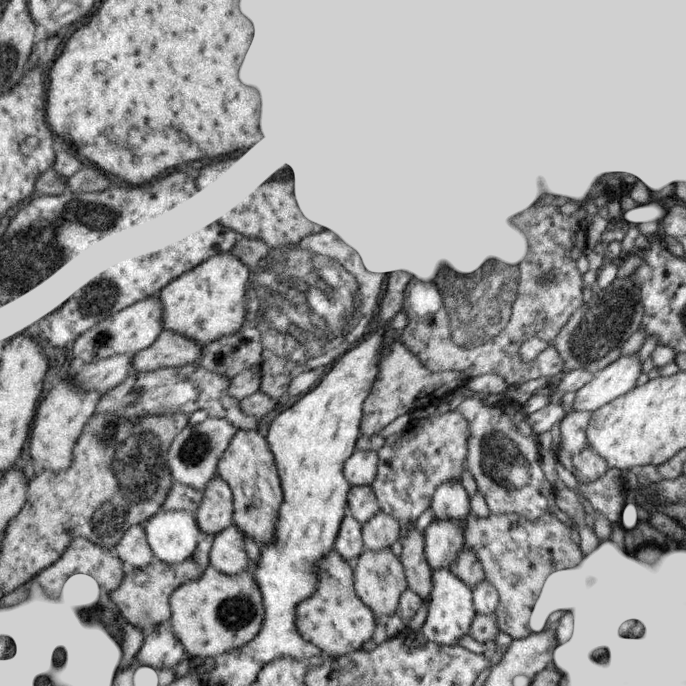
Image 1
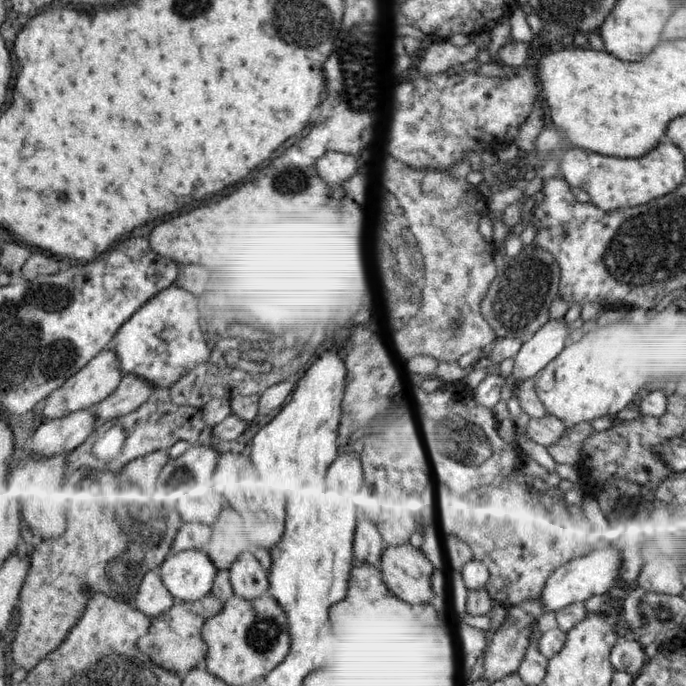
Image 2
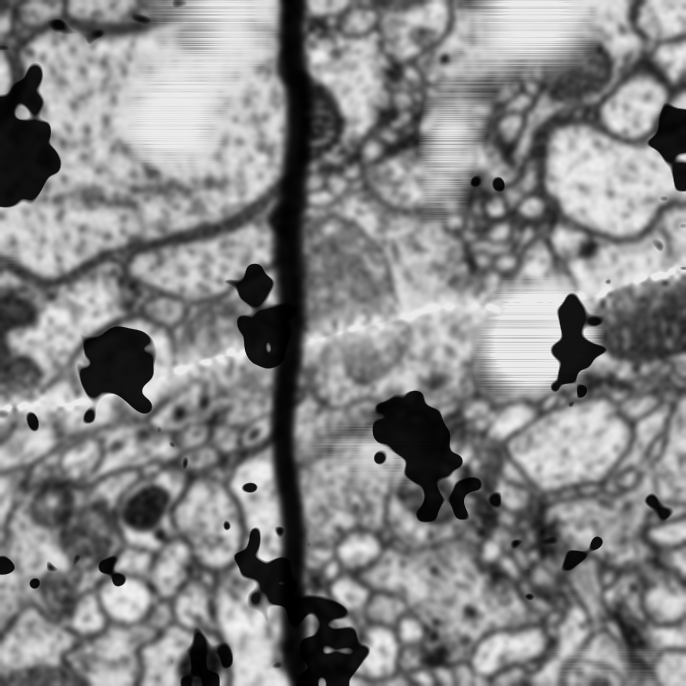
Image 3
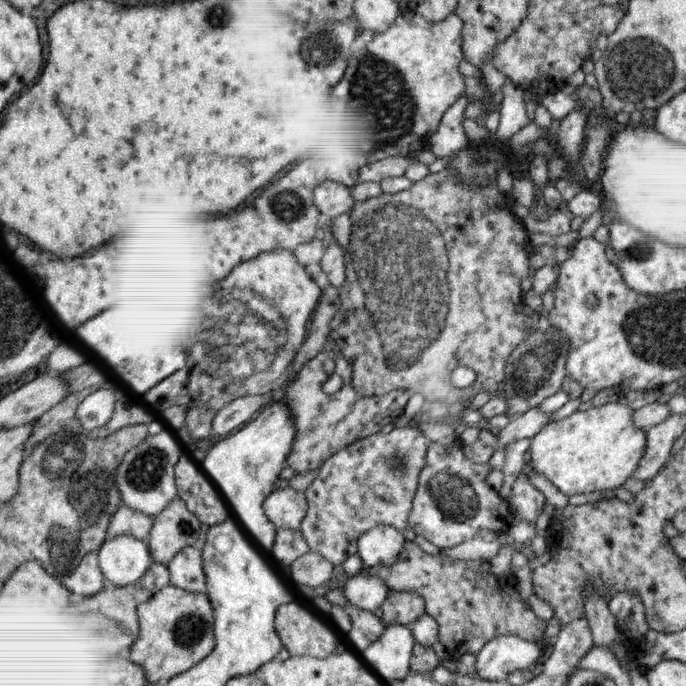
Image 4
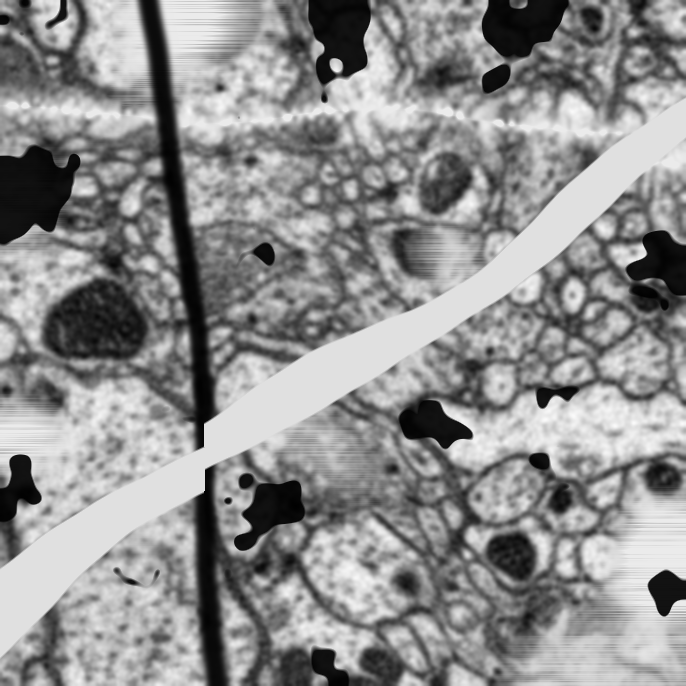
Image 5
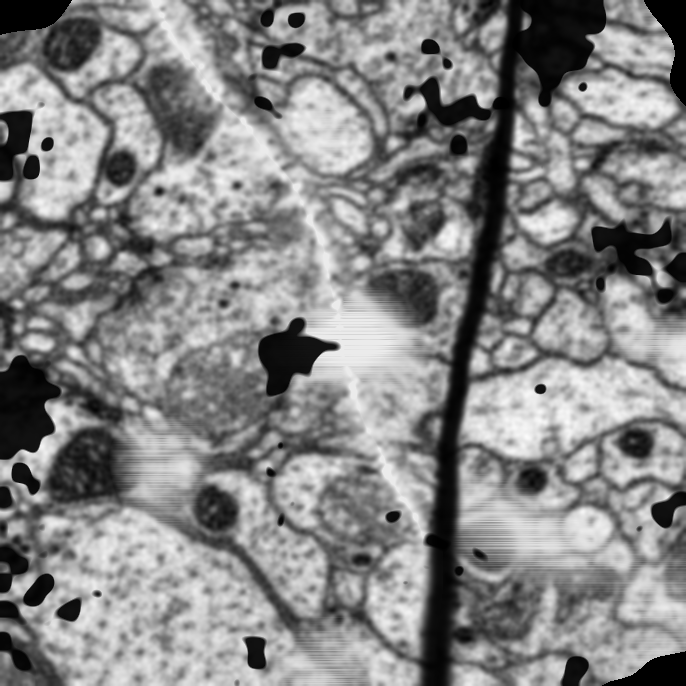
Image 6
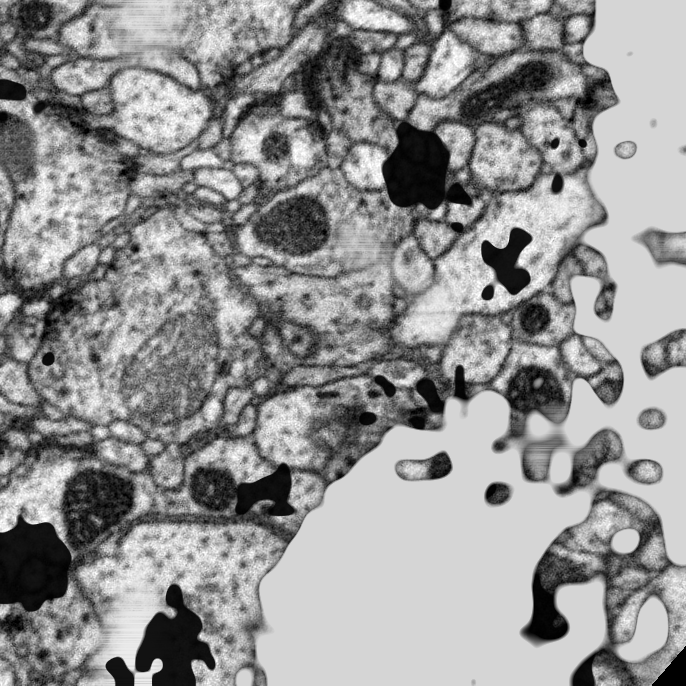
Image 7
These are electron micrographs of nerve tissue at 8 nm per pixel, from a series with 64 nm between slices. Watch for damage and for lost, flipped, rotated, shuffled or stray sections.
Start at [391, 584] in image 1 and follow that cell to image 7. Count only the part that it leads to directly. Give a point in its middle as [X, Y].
[456, 140]

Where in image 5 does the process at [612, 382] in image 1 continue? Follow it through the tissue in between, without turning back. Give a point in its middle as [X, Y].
[369, 136]

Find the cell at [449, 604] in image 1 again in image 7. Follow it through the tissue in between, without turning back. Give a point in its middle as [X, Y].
[450, 61]

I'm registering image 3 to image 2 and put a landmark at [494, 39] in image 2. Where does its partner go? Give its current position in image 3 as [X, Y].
[499, 102]

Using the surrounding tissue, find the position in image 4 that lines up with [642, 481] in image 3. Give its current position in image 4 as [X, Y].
[656, 488]

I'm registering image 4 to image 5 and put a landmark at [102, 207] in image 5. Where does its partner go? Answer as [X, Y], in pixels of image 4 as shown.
[483, 134]

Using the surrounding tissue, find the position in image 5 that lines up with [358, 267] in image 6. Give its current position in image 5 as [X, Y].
[375, 210]

